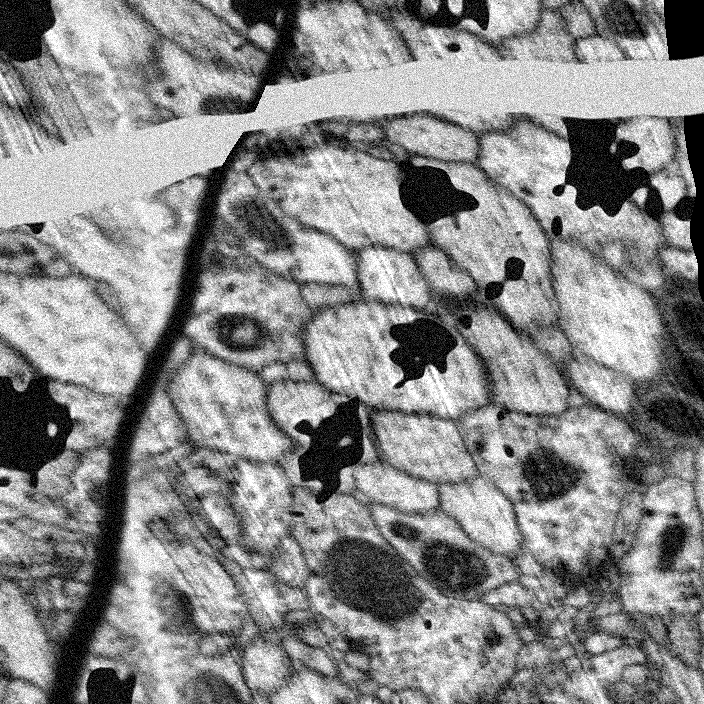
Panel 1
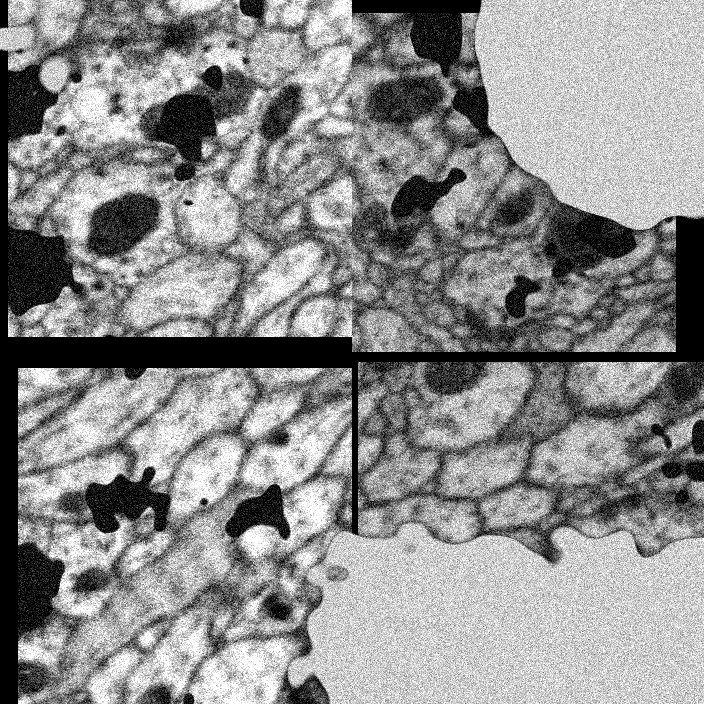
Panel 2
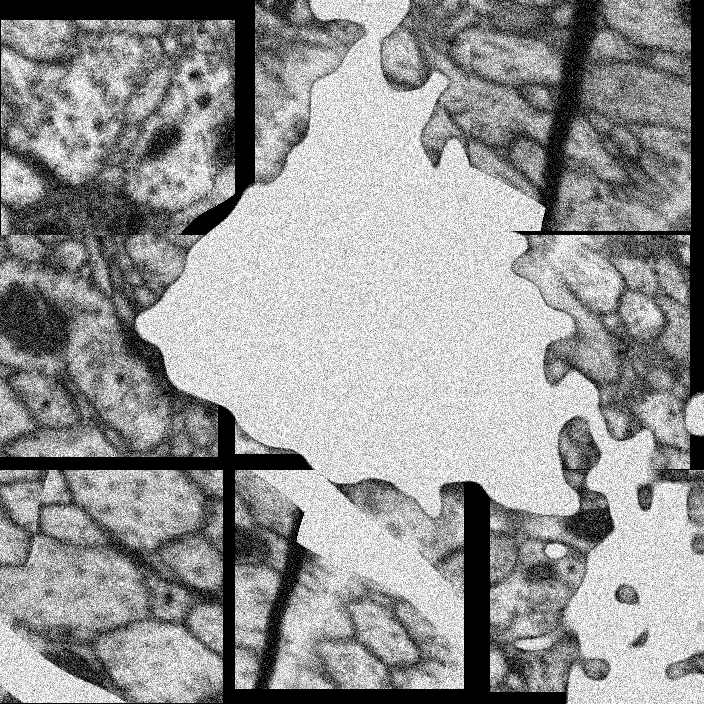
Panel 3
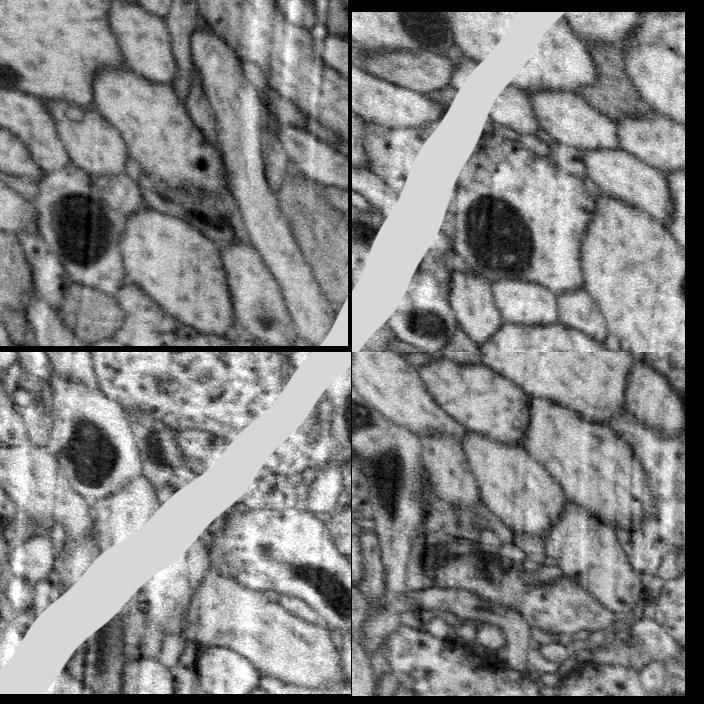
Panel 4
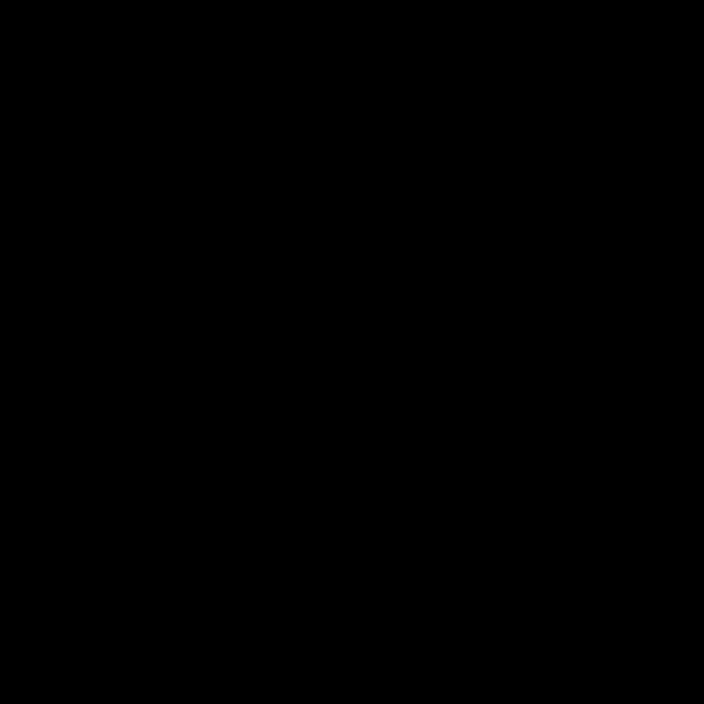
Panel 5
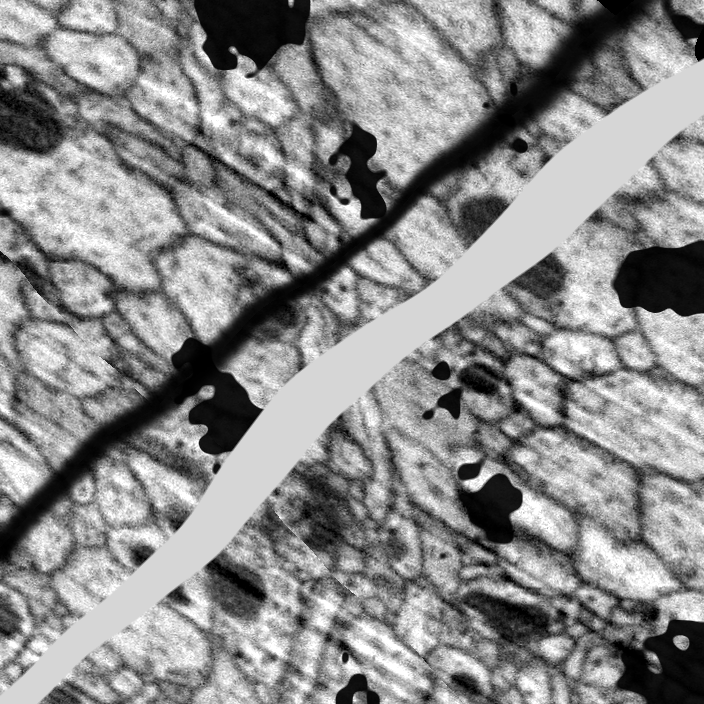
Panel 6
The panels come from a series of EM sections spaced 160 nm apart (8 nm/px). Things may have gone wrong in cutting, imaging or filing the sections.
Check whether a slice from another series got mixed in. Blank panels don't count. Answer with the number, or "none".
none

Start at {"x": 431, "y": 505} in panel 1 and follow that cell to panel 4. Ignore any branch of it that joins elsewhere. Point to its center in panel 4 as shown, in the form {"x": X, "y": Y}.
{"x": 511, "y": 484}

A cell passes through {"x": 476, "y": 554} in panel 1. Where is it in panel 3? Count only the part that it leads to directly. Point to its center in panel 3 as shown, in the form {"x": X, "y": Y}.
{"x": 51, "y": 404}

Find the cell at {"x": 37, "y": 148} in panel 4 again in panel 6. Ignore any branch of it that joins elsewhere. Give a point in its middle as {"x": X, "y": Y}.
{"x": 82, "y": 288}

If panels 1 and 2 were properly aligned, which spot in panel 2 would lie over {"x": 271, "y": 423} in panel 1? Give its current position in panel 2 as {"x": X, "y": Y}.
{"x": 12, "y": 20}

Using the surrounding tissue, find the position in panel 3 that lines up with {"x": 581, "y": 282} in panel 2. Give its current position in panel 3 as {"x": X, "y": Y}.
{"x": 96, "y": 310}

